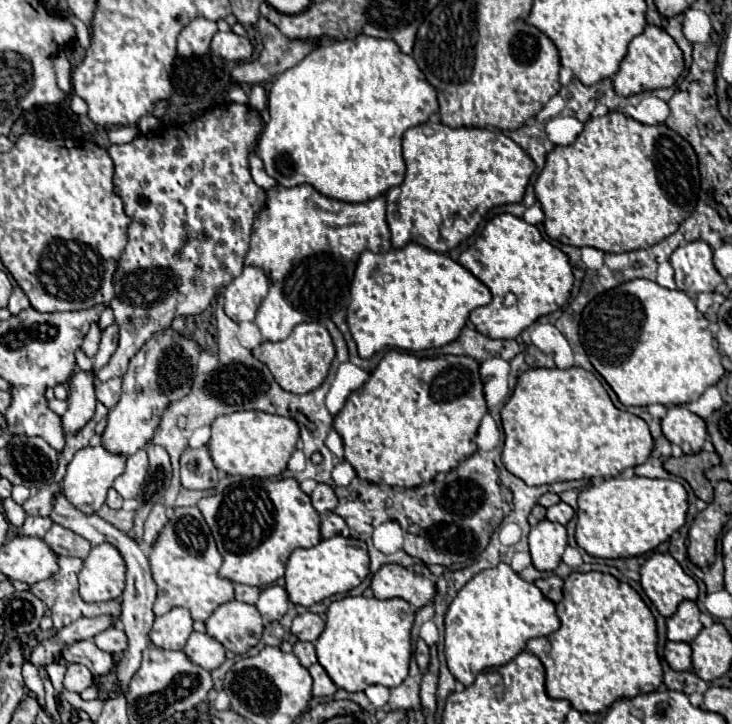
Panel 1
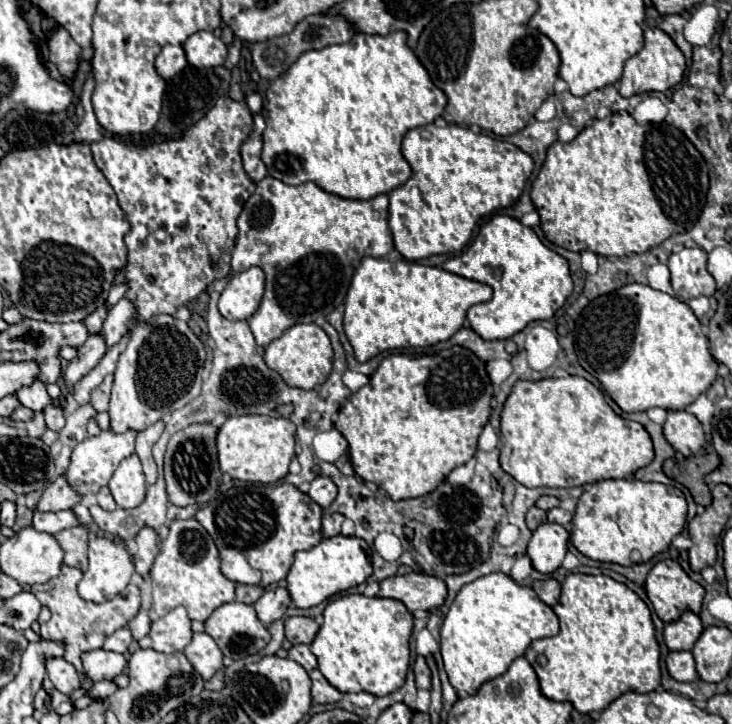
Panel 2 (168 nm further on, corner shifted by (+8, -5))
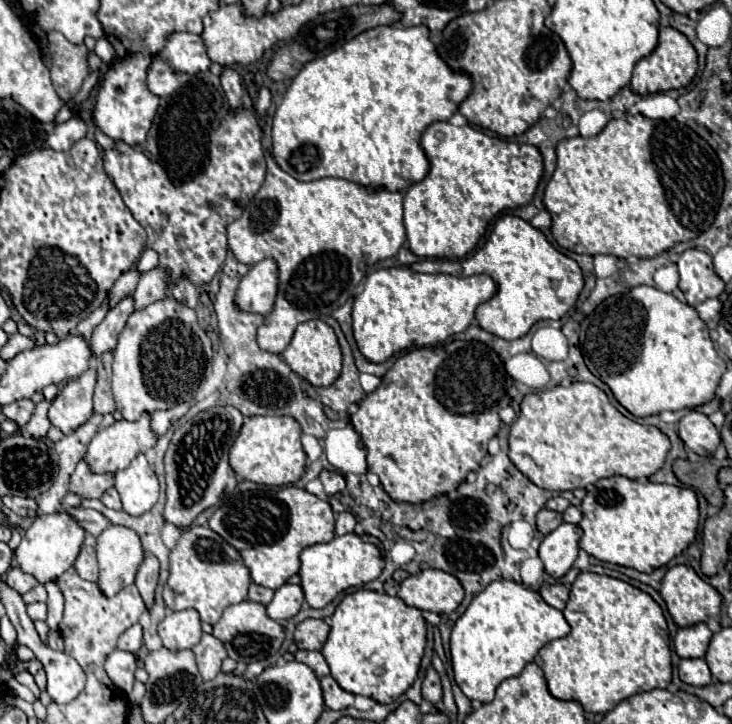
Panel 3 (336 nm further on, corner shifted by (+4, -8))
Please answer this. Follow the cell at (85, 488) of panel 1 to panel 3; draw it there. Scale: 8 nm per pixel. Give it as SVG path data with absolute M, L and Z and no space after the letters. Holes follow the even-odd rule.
M143 412L143 416L135 422L117 420L113 426L99 430L97 436L89 444L85 460L91 466L91 470L95 470L95 472L117 472L117 470L127 468L137 454L153 448L155 442L157 442L157 436L155 436L155 432L151 432L151 414Z

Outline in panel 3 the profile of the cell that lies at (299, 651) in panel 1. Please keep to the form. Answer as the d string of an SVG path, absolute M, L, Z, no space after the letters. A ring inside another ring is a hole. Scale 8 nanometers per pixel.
M299 650L299 652L295 654L295 660L297 660L297 662L307 664L307 666L317 674L317 678L323 678L323 676L327 676L327 674L329 674L329 666L327 666L327 662L325 662L325 658L323 658L323 654L321 654L321 652Z

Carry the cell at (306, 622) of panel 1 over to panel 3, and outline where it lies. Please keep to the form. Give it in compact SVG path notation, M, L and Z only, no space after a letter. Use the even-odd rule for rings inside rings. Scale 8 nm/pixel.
M307 618L295 630L295 644L299 650L321 650L329 636L329 626L325 620Z

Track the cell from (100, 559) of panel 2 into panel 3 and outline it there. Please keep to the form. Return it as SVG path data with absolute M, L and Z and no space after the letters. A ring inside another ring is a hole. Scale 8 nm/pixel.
M111 524L97 536L99 588L105 596L115 596L121 588L133 584L143 562L143 546L137 532Z

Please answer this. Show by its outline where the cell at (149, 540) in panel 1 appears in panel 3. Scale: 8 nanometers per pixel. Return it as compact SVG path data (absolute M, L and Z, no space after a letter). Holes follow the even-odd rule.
M145 554L145 560L135 576L135 586L139 588L139 594L147 608L151 608L155 602L157 580L159 580L159 560L155 560L155 556L151 554Z

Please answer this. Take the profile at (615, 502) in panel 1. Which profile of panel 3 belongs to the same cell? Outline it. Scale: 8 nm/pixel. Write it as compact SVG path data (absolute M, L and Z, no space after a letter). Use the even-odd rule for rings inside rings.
M625 476L603 478L597 484L589 486L587 496L583 498L583 504L581 504L581 512L583 512L583 520L579 526L583 528L583 536L581 536L579 546L587 554L603 562L635 568L647 574L665 566L669 560L673 560L683 550L687 550L687 546L695 540L697 526L699 526L699 504L693 490L683 488L683 486L637 482Z

